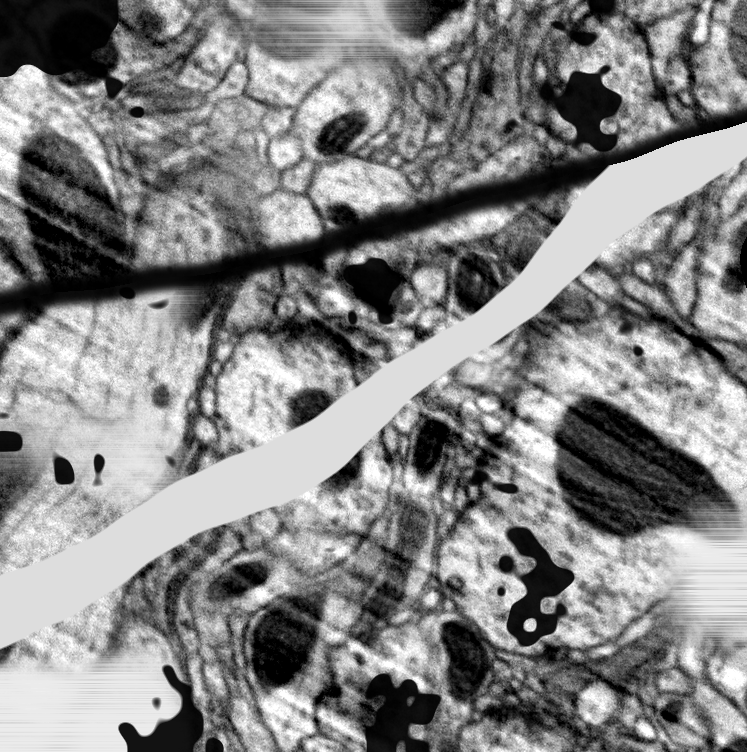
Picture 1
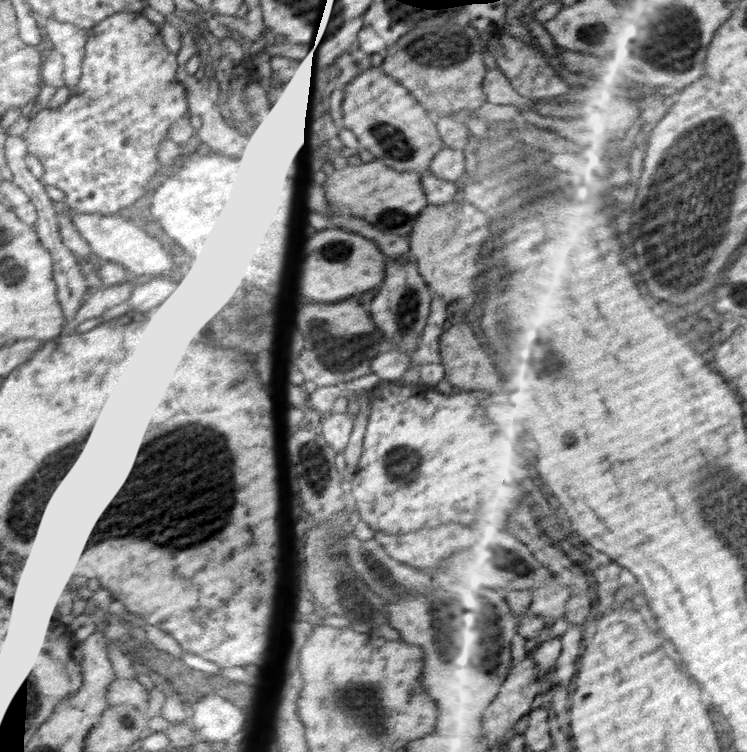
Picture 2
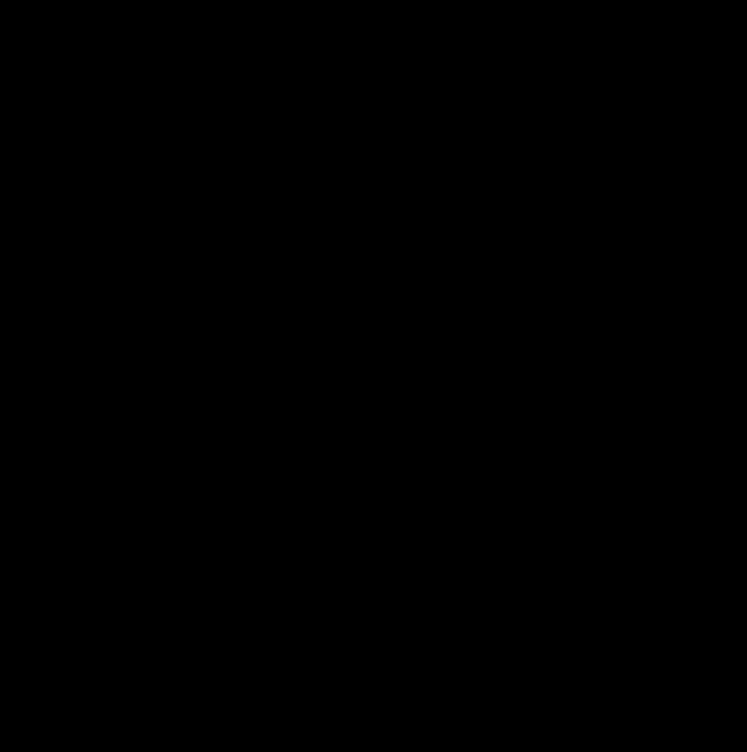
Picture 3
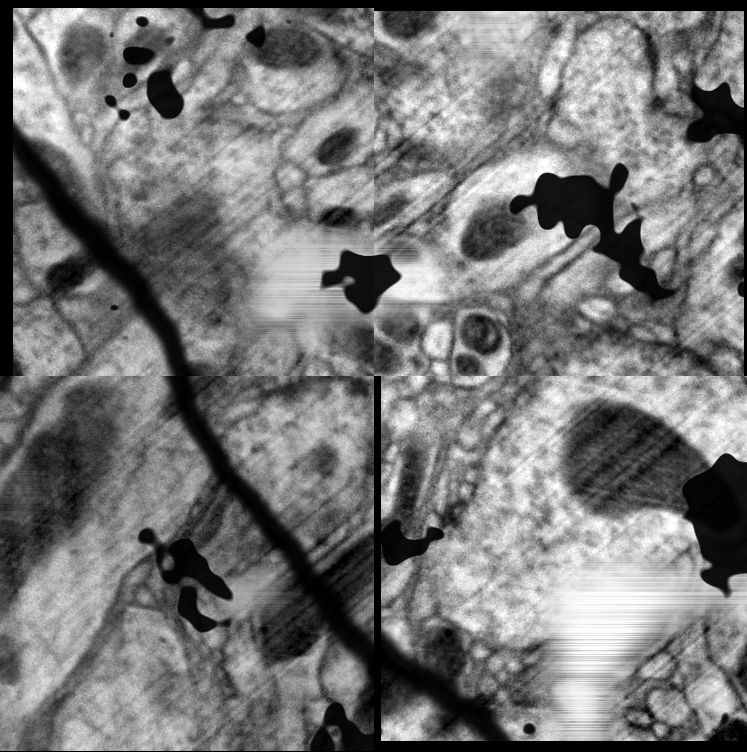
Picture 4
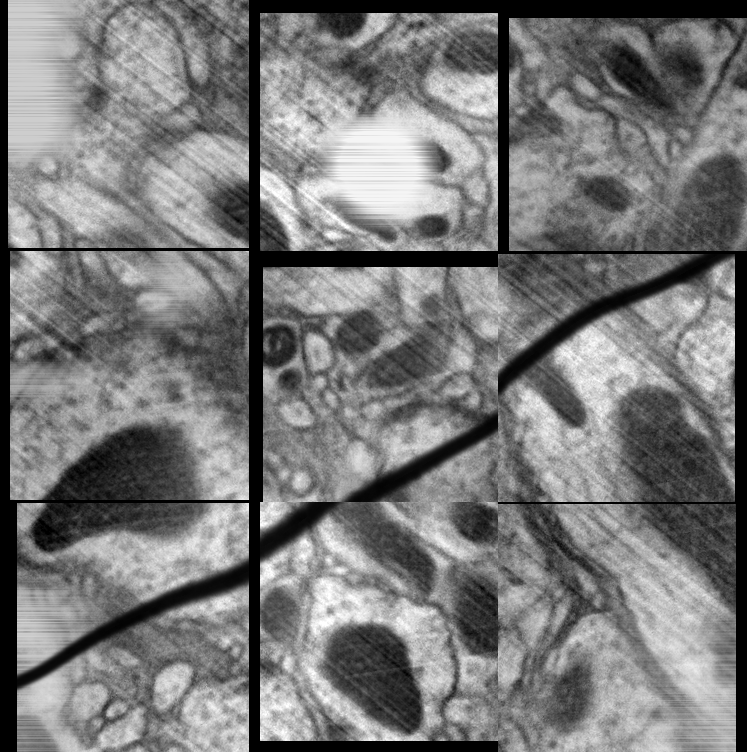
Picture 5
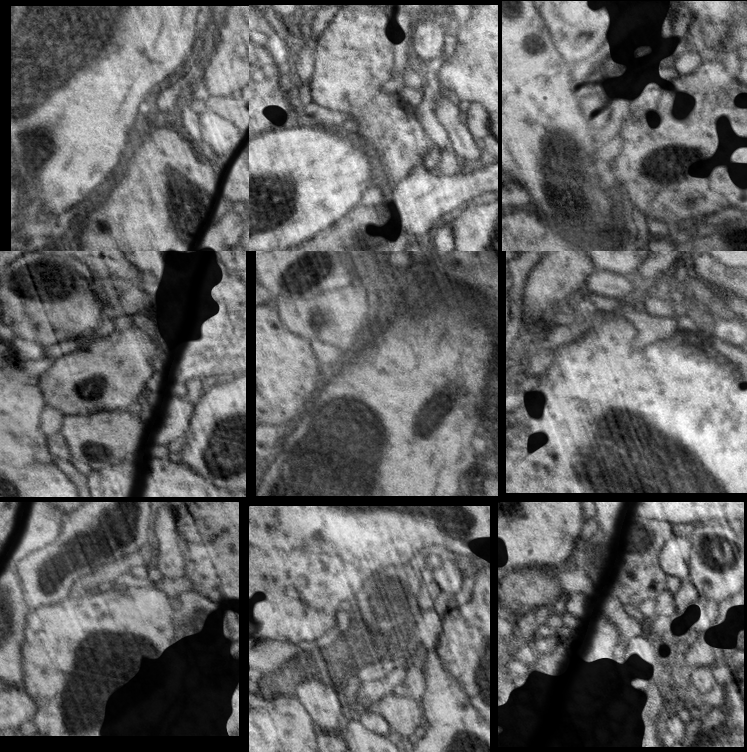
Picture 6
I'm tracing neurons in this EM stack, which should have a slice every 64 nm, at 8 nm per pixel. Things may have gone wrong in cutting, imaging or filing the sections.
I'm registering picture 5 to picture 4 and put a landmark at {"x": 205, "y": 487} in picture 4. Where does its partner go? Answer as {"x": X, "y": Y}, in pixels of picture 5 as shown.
{"x": 541, "y": 495}

